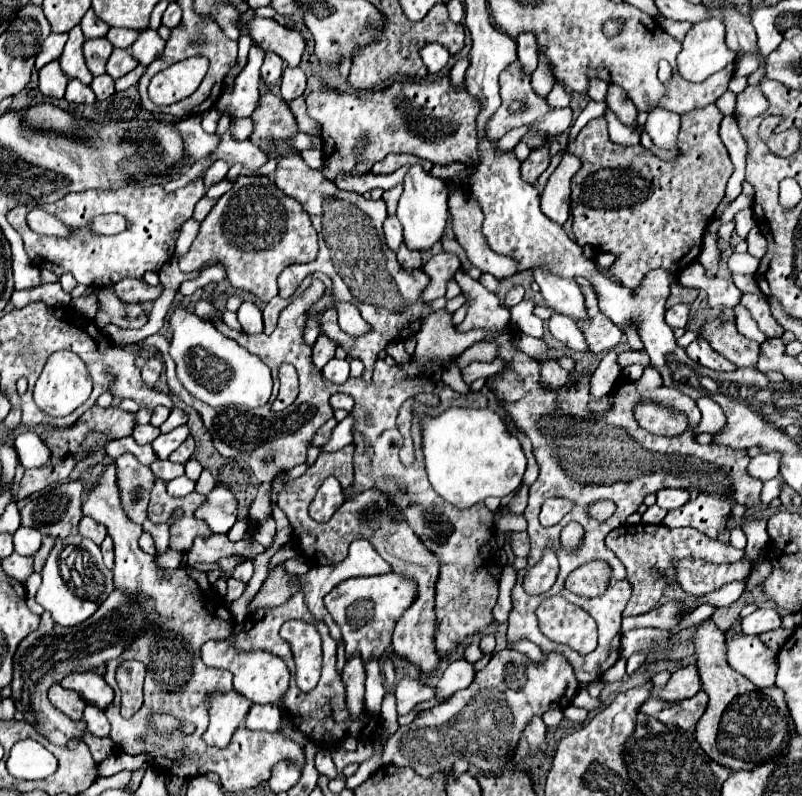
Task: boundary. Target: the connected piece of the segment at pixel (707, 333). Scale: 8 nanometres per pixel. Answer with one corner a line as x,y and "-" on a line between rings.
711,318
701,324
701,336
711,344
713,350
739,368
755,366
759,356
759,342
741,336
735,328
735,320

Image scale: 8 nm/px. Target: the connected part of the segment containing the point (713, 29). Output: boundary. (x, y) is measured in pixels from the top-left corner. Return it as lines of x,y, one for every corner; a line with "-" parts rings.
717,18
693,24
681,44
683,48
677,54
677,68
689,82
703,82
737,58
735,50
727,48
725,26

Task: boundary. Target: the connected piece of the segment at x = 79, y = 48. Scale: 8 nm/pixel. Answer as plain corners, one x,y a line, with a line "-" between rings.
75,26
75,28
69,32
69,40
67,40
67,44
65,44
65,50
63,50
63,54
61,54
59,64
61,64
61,70
65,72
67,78
71,78
71,80
75,78
75,80
79,80
79,82
83,82
83,84
91,84
93,76
89,74
89,70
87,70
87,66
85,66
83,42
85,42
85,38
83,38
83,34
81,34
81,28

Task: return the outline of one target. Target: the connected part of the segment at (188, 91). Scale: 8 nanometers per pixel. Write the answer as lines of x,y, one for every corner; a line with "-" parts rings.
204,56
181,60
151,78
149,98
155,104
175,104
191,96
205,78
209,61

